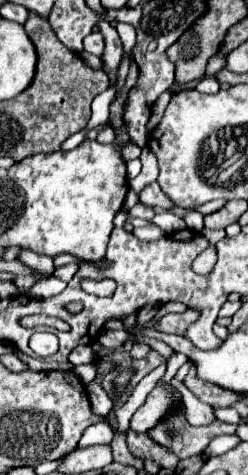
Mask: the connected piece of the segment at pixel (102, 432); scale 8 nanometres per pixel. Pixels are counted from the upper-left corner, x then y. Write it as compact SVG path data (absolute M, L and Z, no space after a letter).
M104 421L94 423L84 431L78 447L86 449L86 447L94 447L94 445L110 445L112 437L114 437L114 429L108 423L104 423Z

